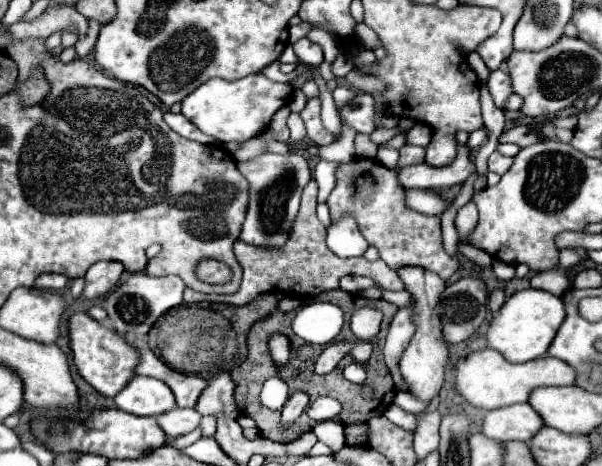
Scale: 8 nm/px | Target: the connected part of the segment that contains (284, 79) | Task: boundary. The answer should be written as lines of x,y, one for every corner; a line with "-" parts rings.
277,60
274,61
271,65
265,67
262,70
262,73
272,81
280,83
290,83
296,77
298,77
305,69
306,65
299,65
293,72
284,74
280,72

